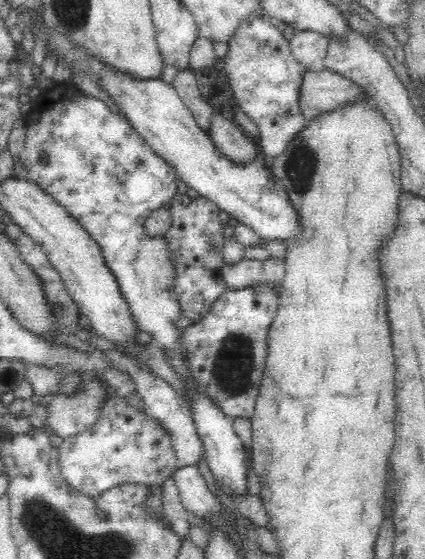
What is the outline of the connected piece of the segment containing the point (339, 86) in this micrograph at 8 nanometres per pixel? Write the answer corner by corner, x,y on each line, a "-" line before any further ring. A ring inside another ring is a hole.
320,66
305,71
299,93
297,94
300,103
300,112
306,122
321,114
330,113
332,110
351,106
353,101
368,100
369,96
357,83

